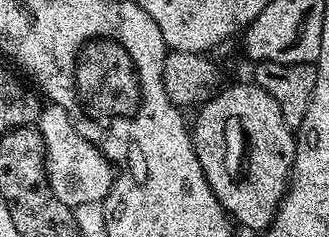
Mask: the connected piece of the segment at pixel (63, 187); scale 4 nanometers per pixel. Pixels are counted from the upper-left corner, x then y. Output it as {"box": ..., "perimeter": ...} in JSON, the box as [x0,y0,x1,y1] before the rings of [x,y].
{"box":[39,103,111,209],"perimeter":[[[49,103],[42,106],[39,130],[45,142],[43,148],[45,173],[49,176],[49,187],[59,197],[59,201],[74,209],[85,207],[88,203],[100,204],[107,191],[104,186],[97,187],[97,179],[108,180],[111,170],[111,164],[102,151],[78,133],[77,126],[70,119],[67,109],[63,109],[63,105]]]}

